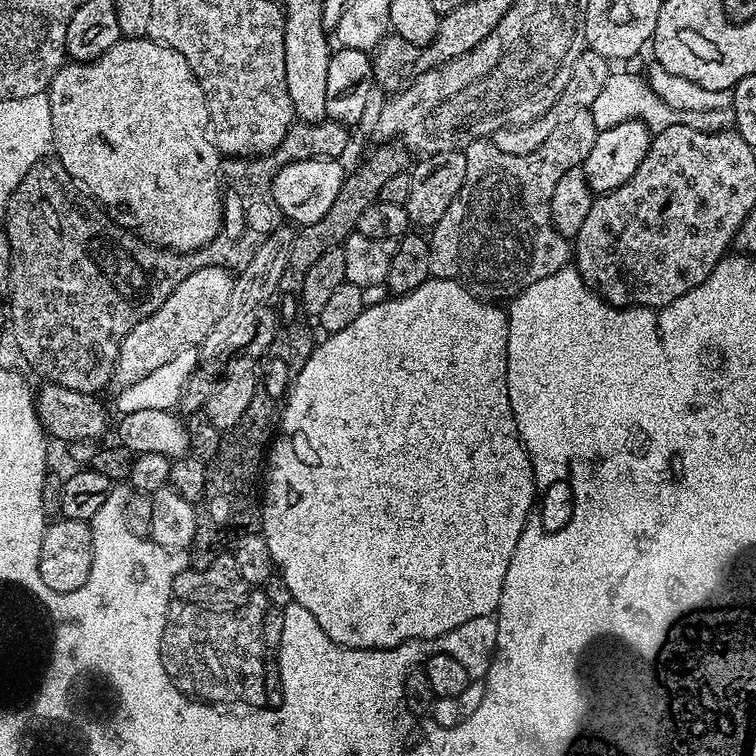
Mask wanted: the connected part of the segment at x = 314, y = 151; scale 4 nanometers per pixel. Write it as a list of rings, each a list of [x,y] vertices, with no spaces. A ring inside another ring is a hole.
[[[327,118],[319,120],[317,124],[296,122],[288,129],[282,142],[278,142],[273,152],[251,158],[225,159],[222,164],[222,176],[227,187],[228,184],[232,187],[232,192],[236,195],[241,210],[244,211],[245,232],[235,237],[236,248],[232,248],[232,252],[224,252],[224,256],[216,252],[216,260],[228,260],[225,268],[233,274],[245,268],[250,258],[254,258],[258,246],[262,246],[264,239],[282,224],[280,208],[272,200],[272,177],[276,175],[276,171],[288,164],[303,160],[340,160],[343,152],[348,148],[348,132],[349,129],[345,125]]]

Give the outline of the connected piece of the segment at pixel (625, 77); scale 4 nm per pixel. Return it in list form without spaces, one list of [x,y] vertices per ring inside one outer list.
[[[612,72],[609,73],[606,86],[602,88],[601,94],[592,103],[590,109],[594,118],[597,131],[610,129],[621,122],[641,120],[652,135],[663,132],[670,126],[680,123],[689,125],[691,128],[698,129],[700,132],[716,133],[731,131],[736,125],[734,112],[732,108],[723,108],[722,110],[706,110],[688,112],[678,112],[662,101],[643,75],[636,75],[630,72]]]

